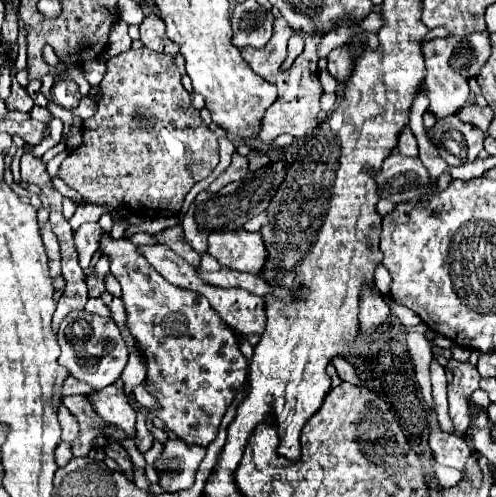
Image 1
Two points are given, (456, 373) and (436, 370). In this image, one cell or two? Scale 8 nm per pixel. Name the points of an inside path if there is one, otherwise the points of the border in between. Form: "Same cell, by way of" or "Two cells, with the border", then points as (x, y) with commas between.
Two cells, with the border (445, 367), (445, 373), (447, 378), (447, 399), (449, 404), (448, 414), (450, 415), (451, 421), (454, 425), (453, 433)

